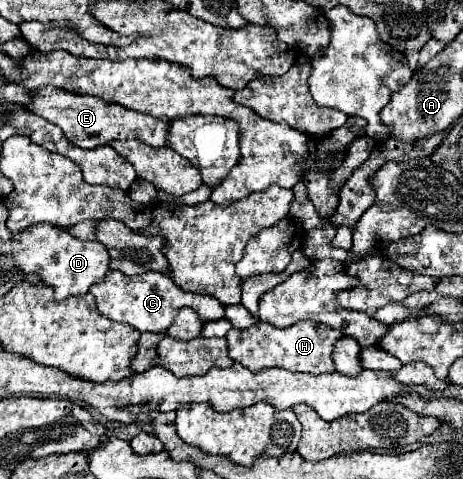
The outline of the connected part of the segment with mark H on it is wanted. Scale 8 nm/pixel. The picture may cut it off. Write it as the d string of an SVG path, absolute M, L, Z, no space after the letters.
M298 321L284 329L278 329L270 323L256 323L248 329L230 329L226 341L228 341L230 357L254 373L270 367L280 367L298 373L322 375L322 373L334 373L332 351L334 351L334 343L340 337L342 331L338 329L314 321Z

